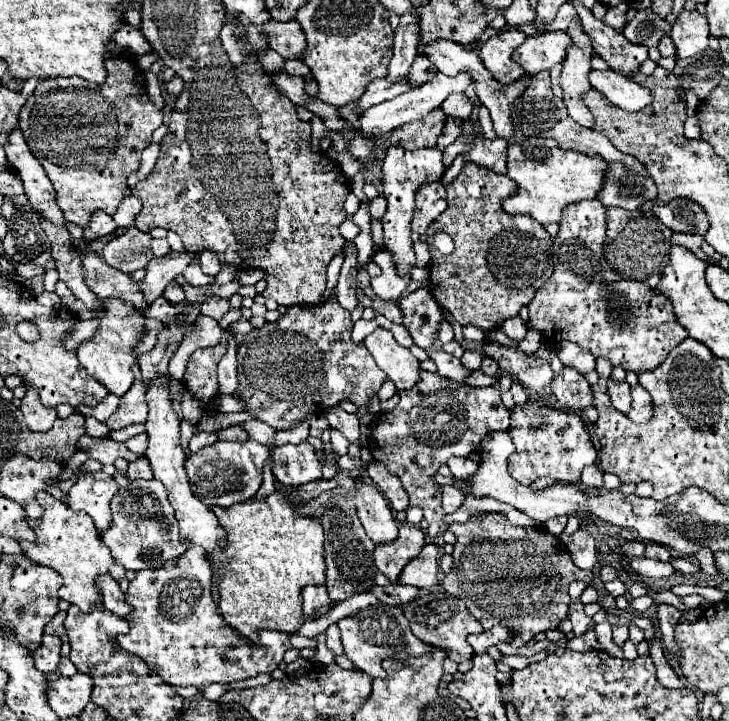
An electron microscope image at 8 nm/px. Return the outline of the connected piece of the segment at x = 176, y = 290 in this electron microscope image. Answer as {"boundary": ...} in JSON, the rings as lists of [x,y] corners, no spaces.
{"boundary":[[[172,281],[168,287],[166,287],[166,291],[164,291],[164,297],[170,301],[170,303],[174,303],[174,305],[178,305],[178,303],[182,303],[186,297],[184,297],[184,291],[182,291],[182,287],[176,283],[176,281]]]}

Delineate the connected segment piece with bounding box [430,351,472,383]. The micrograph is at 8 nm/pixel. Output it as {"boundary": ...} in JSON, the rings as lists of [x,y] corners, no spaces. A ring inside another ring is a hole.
{"boundary":[[[436,351],[436,353],[430,353],[430,359],[436,363],[438,367],[438,373],[442,377],[448,377],[448,379],[454,379],[458,383],[466,383],[466,379],[472,375],[472,369],[466,369],[460,359],[452,357],[450,353],[446,351]]]}

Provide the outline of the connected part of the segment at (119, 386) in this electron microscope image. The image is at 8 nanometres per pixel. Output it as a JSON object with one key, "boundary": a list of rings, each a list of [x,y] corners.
{"boundary":[[[104,299],[106,307],[102,309],[102,323],[96,331],[96,335],[90,341],[84,341],[78,347],[78,359],[94,379],[102,381],[102,385],[114,393],[116,397],[122,397],[130,385],[132,385],[132,365],[138,363],[136,355],[136,345],[142,341],[146,335],[146,317],[138,315],[130,303],[122,303],[120,299]]]}

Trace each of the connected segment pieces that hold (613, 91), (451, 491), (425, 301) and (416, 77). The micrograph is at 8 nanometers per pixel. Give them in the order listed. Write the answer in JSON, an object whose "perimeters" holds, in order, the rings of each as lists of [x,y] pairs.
{"perimeters":[[[[612,69],[592,71],[590,85],[596,91],[604,93],[606,99],[610,99],[616,107],[626,109],[626,111],[640,111],[652,103],[652,93],[644,85],[624,75],[618,75]]],[[[452,485],[442,487],[442,507],[446,513],[454,513],[462,507],[464,503],[464,493]]],[[[422,287],[412,291],[400,299],[398,307],[404,313],[404,327],[410,331],[414,343],[428,351],[434,345],[440,331],[440,321],[444,319],[444,313],[434,295],[430,295],[430,289]]],[[[416,55],[416,61],[410,69],[410,75],[408,75],[408,81],[410,81],[410,89],[416,89],[420,85],[426,83],[426,79],[432,79],[438,75],[438,69],[434,67],[434,63],[430,59],[426,59],[426,55]]]]}

